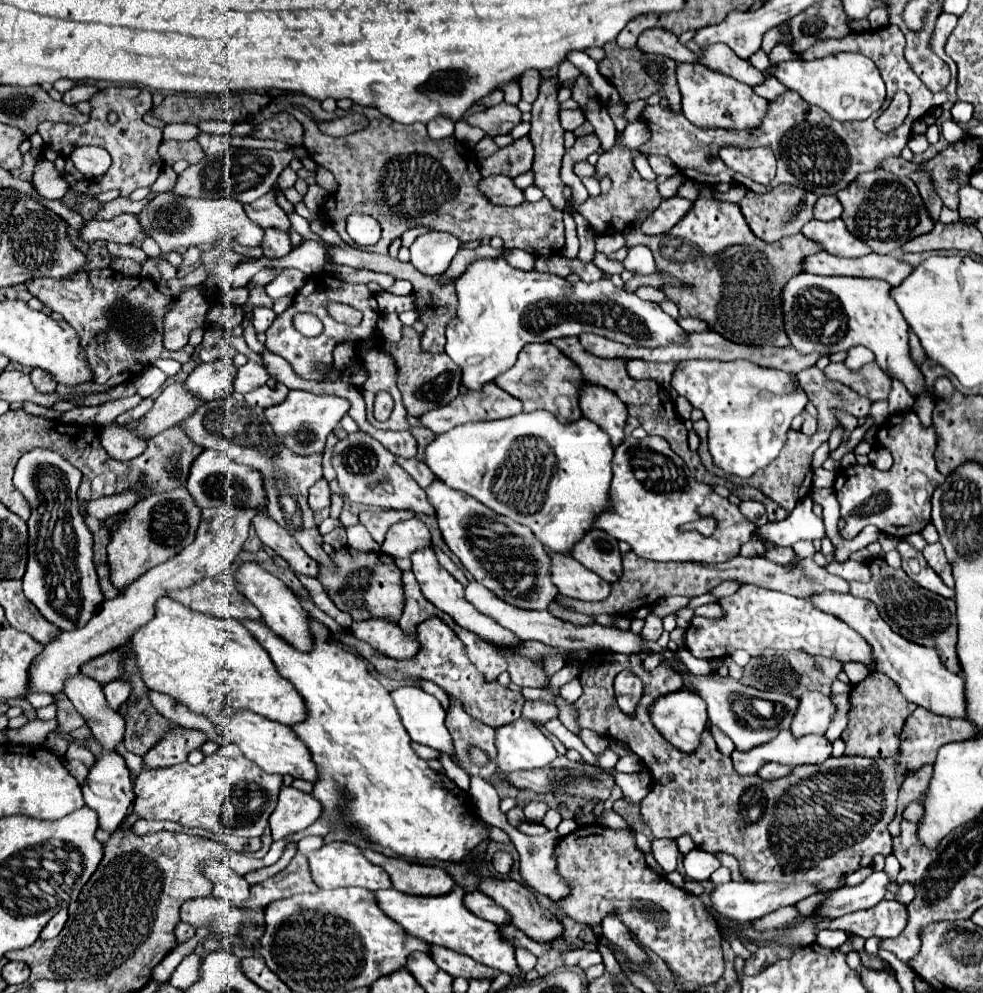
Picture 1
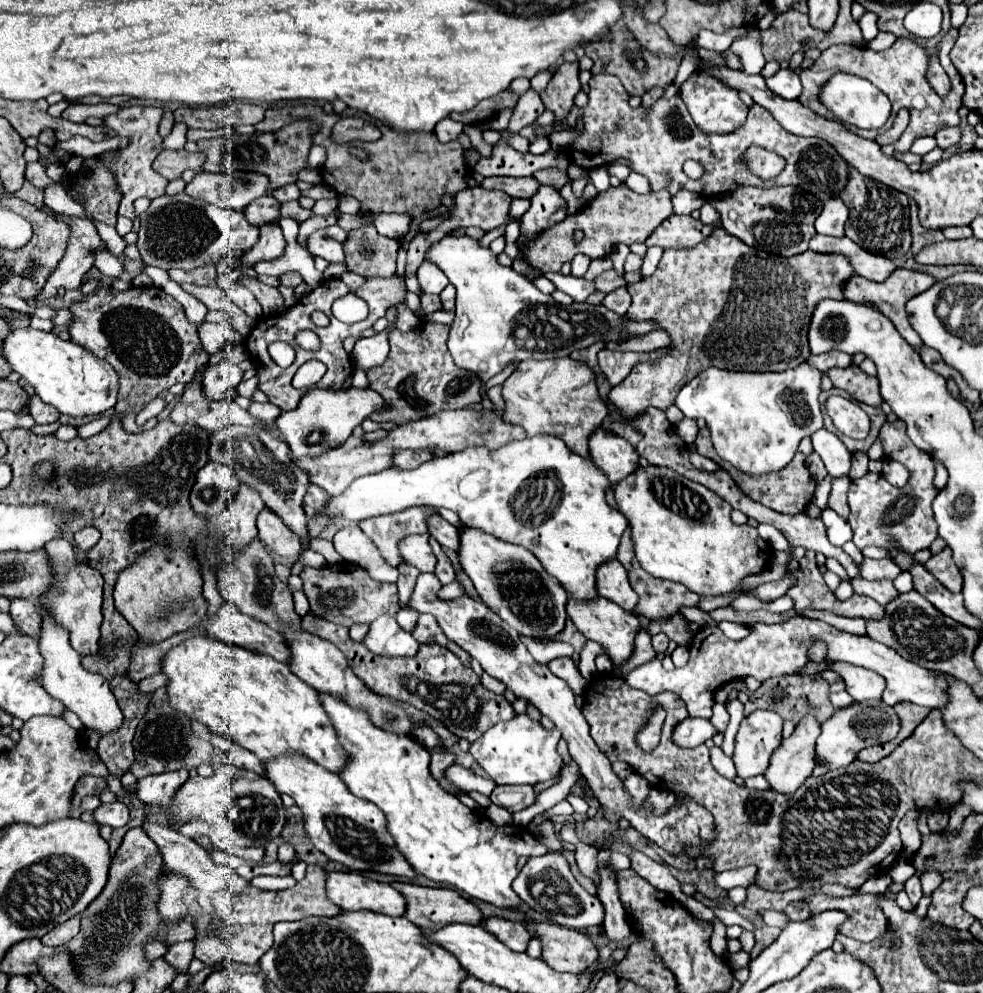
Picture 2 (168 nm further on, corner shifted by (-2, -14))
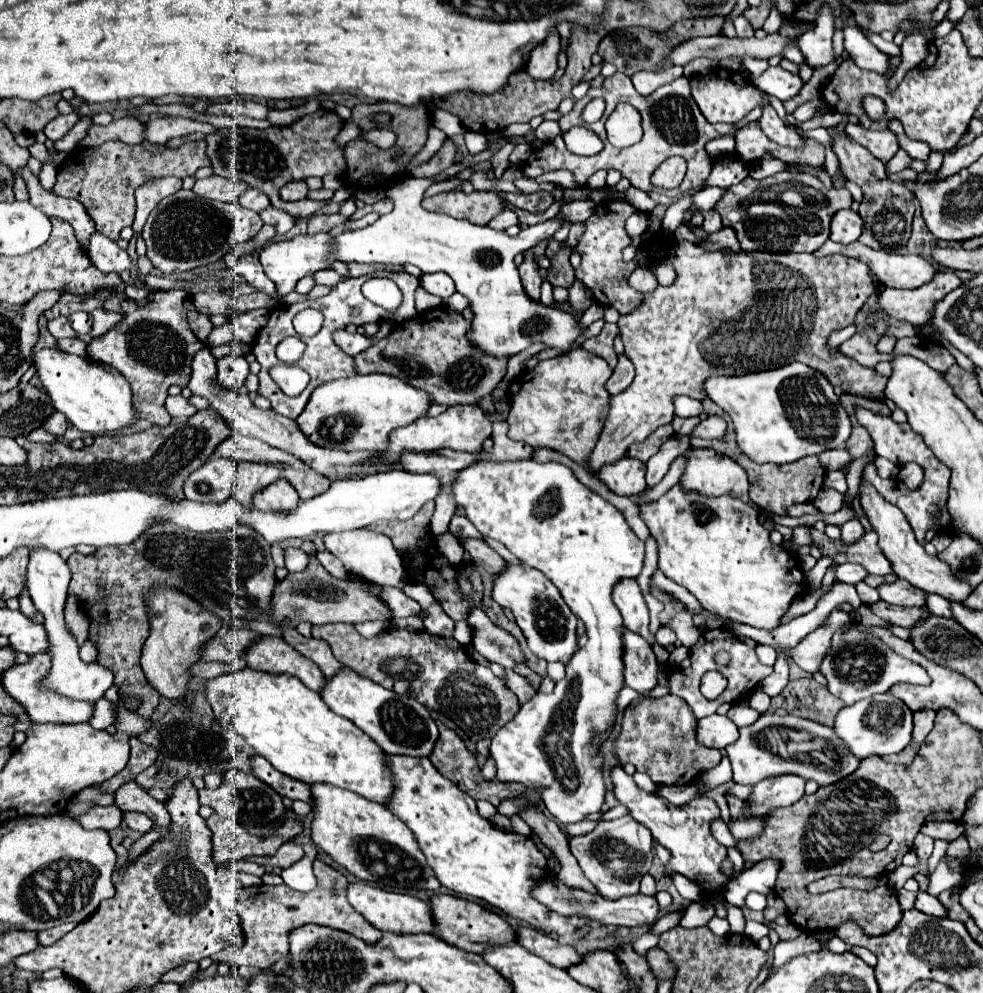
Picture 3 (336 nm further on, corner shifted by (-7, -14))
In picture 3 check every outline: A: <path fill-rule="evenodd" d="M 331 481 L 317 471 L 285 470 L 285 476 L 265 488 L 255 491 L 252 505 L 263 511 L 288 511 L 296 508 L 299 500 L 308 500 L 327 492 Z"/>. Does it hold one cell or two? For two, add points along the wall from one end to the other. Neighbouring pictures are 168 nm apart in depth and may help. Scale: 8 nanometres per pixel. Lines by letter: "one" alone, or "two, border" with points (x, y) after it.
A: two, border (285, 476), (292, 487), (300, 498)

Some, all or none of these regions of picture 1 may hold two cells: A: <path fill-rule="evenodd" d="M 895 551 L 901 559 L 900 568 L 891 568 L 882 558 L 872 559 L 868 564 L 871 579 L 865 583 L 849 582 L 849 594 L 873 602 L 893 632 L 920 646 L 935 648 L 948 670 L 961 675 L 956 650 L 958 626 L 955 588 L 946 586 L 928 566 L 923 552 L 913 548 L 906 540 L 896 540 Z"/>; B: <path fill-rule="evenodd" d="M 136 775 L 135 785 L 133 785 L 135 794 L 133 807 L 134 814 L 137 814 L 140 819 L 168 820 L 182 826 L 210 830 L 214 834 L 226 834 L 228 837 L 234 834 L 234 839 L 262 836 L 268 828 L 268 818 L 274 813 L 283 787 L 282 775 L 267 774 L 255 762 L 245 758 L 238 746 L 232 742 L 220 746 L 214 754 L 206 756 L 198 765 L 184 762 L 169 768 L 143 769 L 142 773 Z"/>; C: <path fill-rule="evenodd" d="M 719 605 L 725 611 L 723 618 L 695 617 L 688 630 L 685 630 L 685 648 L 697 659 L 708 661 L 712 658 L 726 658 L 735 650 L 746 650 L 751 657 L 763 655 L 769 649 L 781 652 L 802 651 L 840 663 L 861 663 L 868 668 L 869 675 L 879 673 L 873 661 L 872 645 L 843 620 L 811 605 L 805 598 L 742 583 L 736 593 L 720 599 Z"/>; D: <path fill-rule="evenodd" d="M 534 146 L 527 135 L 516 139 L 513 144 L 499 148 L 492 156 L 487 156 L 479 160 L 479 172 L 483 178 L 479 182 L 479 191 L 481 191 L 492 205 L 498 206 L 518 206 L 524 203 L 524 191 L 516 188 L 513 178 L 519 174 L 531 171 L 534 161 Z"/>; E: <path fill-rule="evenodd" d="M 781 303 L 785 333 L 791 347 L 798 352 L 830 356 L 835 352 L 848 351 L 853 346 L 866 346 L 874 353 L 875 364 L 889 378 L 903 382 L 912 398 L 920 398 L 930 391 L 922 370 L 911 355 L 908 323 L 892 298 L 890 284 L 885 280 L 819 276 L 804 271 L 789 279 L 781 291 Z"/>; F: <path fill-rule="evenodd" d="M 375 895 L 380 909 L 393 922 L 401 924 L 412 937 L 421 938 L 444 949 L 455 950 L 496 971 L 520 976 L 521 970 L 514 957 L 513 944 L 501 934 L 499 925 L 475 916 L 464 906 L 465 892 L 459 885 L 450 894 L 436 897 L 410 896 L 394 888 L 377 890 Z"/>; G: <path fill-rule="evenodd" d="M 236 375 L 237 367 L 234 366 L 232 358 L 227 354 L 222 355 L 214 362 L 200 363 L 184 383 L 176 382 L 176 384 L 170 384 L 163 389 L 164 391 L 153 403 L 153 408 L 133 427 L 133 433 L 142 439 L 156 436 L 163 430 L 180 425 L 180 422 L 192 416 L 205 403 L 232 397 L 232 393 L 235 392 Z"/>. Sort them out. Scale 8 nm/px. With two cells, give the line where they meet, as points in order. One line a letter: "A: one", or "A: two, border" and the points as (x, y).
A: two, border (900, 567), (926, 589), (954, 599)
B: one
C: one
D: two, border (483, 177), (490, 174), (502, 174), (508, 175), (512, 179)
E: one
F: one
G: two, border (184, 383), (184, 387), (189, 392), (205, 402)

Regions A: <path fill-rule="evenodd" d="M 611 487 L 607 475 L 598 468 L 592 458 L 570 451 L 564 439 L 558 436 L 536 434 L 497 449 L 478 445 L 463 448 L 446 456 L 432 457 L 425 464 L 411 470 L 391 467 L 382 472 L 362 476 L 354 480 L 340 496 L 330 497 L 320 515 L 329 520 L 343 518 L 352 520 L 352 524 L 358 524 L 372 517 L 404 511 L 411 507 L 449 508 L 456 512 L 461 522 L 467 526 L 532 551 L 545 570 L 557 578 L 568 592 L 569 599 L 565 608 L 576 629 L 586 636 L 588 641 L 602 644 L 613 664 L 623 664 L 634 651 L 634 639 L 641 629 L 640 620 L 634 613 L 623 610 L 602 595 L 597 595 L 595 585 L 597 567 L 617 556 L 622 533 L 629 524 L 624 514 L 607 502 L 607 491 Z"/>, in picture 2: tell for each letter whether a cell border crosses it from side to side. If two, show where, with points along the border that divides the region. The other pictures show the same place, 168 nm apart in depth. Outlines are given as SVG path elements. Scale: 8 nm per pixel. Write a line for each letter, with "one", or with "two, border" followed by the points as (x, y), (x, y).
A: two, border (597, 595), (590, 598), (569, 597)

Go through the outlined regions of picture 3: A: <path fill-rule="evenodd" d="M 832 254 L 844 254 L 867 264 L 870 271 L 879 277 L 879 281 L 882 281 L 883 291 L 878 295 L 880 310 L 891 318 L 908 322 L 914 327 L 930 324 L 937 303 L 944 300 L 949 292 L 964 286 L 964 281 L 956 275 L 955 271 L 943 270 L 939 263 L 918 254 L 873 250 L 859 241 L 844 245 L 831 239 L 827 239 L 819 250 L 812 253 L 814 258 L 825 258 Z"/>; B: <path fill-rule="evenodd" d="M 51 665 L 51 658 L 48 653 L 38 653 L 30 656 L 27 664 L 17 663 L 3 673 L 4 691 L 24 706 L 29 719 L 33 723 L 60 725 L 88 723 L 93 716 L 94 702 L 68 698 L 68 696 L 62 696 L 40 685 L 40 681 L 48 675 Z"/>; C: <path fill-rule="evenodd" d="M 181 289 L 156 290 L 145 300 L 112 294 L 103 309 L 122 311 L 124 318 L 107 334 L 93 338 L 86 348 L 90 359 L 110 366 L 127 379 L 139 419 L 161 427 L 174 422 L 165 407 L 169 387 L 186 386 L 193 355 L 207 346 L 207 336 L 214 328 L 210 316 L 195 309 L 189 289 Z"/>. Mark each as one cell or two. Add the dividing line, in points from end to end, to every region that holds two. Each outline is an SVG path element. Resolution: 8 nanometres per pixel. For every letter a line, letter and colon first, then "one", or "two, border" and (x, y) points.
A: two, border (941, 270), (929, 282), (912, 289), (883, 286)
B: one
C: one

